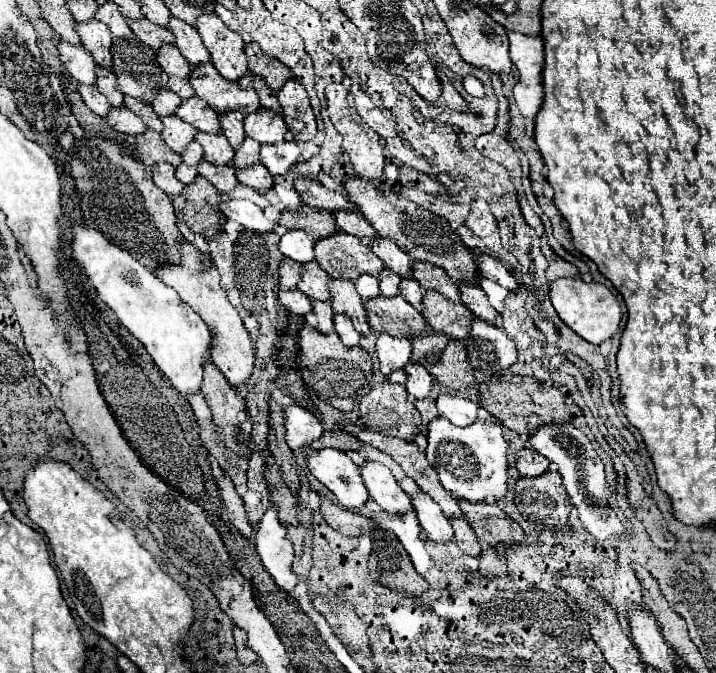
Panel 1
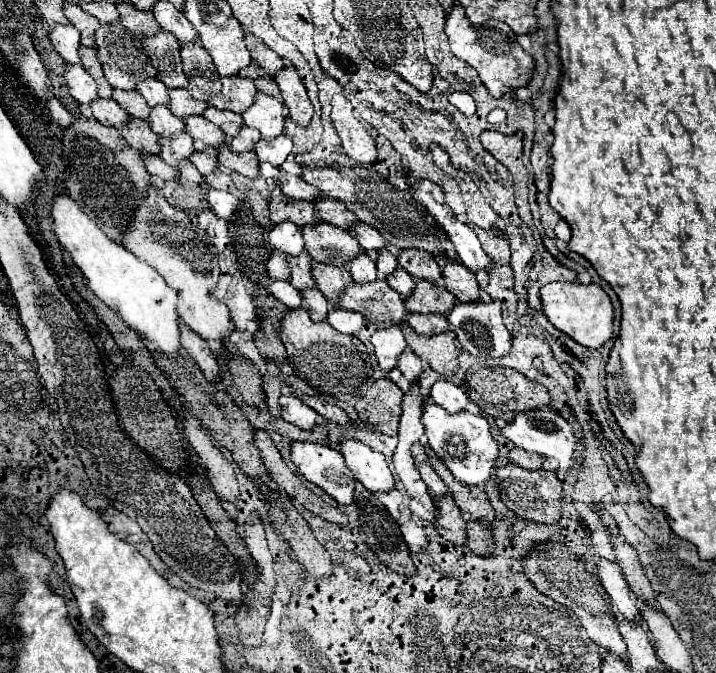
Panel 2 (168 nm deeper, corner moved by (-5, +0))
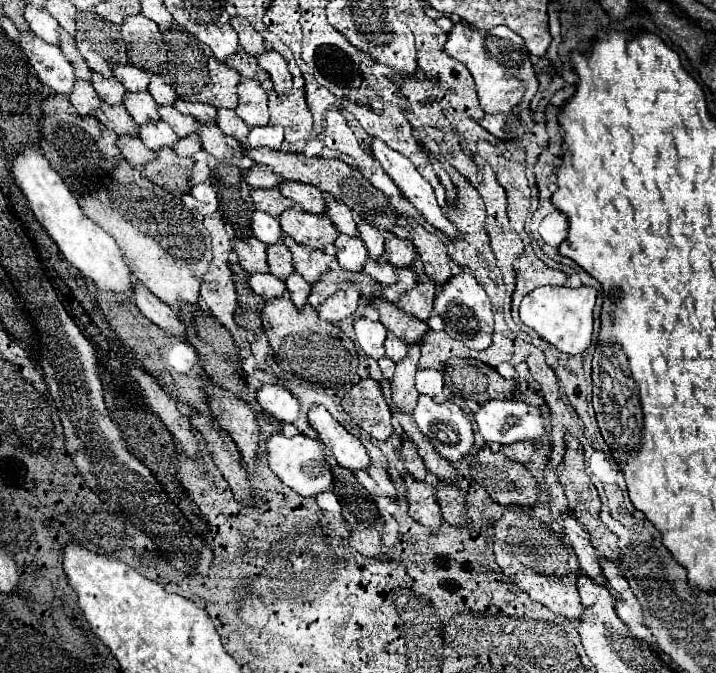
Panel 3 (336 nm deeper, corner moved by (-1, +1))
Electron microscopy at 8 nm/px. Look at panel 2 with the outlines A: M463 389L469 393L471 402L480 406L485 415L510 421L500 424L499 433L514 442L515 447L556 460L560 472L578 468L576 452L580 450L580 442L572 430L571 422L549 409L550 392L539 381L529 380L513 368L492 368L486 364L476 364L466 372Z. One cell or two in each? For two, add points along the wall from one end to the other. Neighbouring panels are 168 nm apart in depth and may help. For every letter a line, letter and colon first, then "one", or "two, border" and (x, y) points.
A: two, border (548, 409), (525, 410), (522, 413), (517, 413), (510, 421)

